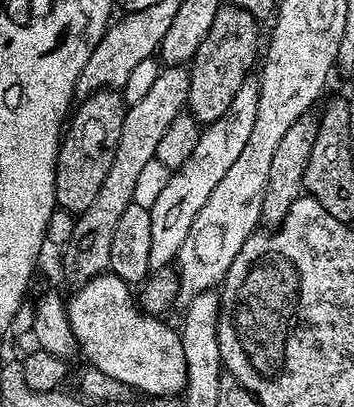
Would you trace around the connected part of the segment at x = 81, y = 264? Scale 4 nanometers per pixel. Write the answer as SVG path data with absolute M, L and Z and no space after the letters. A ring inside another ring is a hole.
M160 68L153 88L139 102L127 105L125 123L121 123L121 139L115 148L109 175L105 175L105 183L101 183L101 191L97 191L97 199L93 199L92 205L84 213L75 217L73 231L62 245L63 277L66 280L82 283L93 279L99 273L108 272L117 219L121 219L125 207L133 204L137 179L145 163L154 160L157 143L161 143L165 127L169 127L175 116L184 110L190 82L191 75L186 68Z

